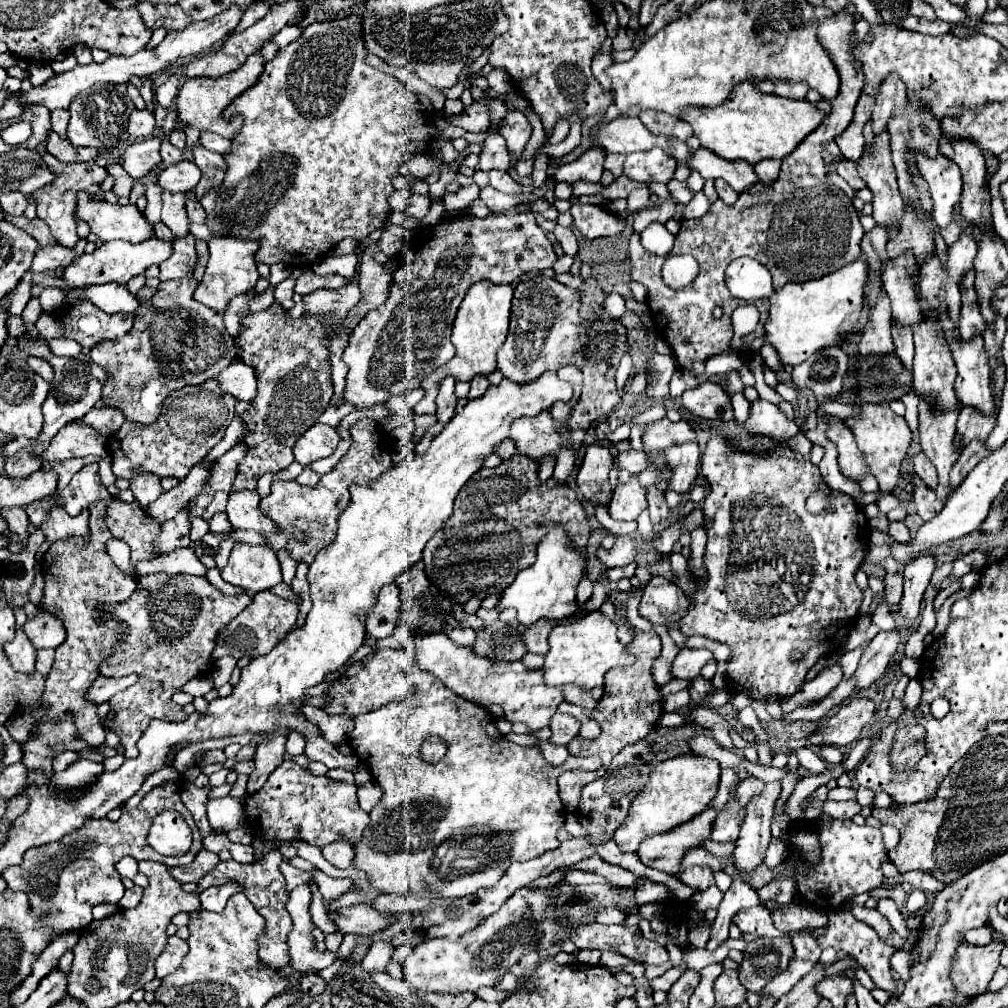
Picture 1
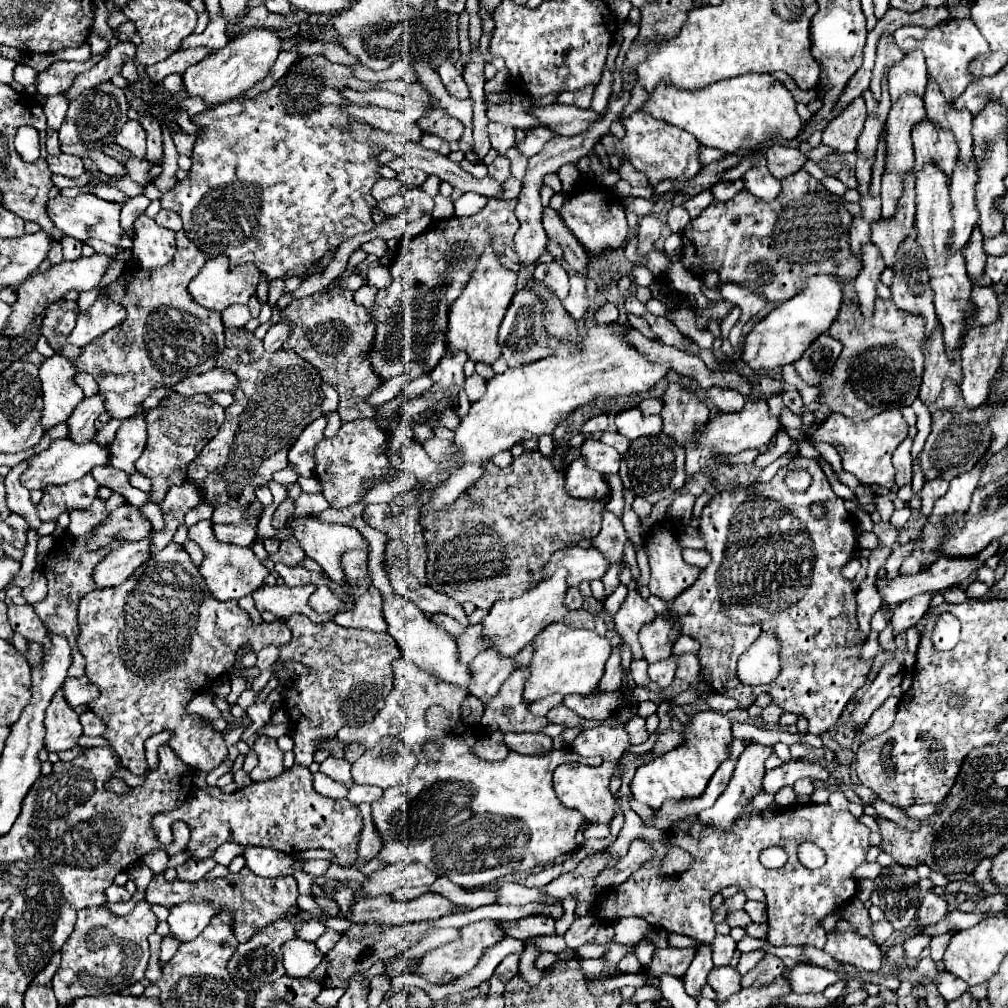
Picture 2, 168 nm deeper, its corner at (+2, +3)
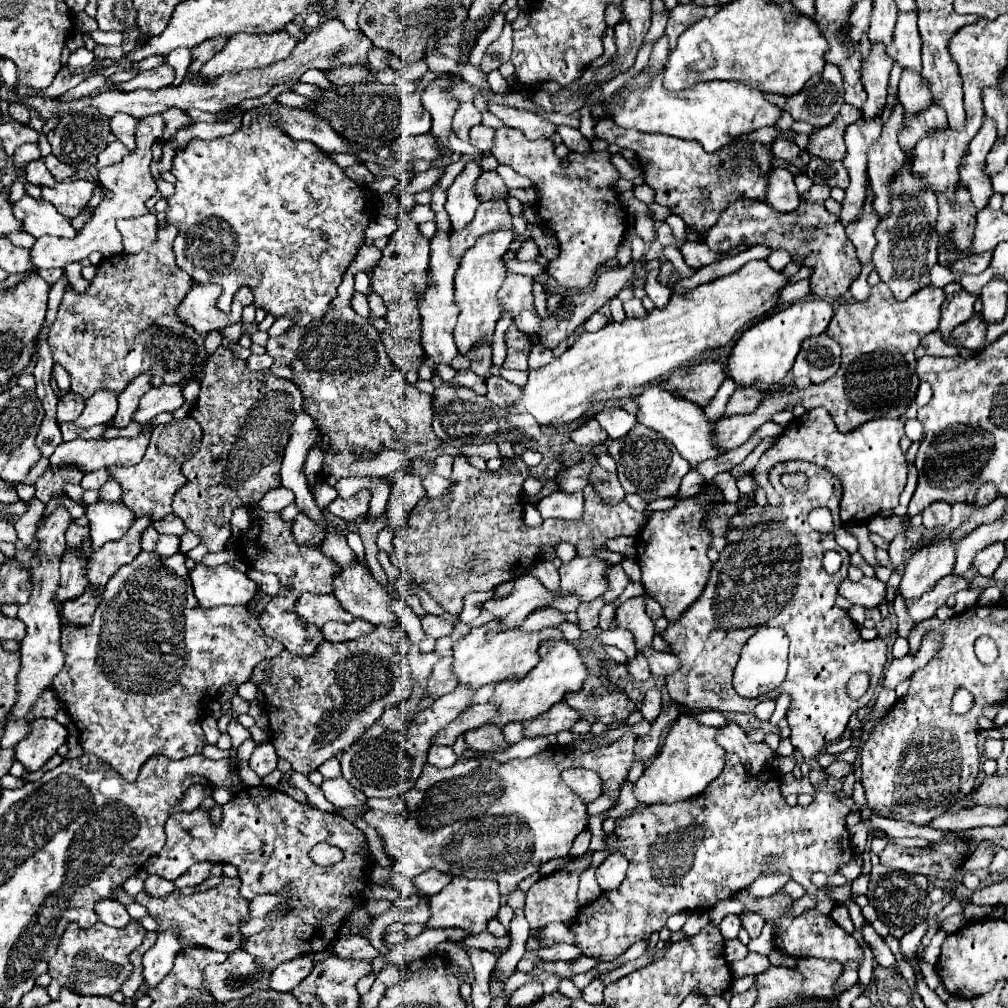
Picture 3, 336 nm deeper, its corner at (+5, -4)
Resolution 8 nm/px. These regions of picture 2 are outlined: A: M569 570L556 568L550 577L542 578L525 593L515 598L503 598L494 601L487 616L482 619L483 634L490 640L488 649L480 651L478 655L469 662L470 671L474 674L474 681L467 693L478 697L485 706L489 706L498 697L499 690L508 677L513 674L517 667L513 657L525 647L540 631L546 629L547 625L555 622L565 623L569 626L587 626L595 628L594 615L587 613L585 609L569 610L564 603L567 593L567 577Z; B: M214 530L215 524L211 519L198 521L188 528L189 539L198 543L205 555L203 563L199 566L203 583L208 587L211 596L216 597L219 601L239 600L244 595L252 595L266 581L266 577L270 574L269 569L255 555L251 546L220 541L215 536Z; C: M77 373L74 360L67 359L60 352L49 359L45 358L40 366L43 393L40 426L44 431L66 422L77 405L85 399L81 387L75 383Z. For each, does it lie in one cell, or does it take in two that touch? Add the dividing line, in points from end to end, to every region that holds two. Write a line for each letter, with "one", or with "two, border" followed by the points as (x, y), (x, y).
A: two, border (489, 647), (492, 646), (502, 656), (512, 657)
B: one
C: one

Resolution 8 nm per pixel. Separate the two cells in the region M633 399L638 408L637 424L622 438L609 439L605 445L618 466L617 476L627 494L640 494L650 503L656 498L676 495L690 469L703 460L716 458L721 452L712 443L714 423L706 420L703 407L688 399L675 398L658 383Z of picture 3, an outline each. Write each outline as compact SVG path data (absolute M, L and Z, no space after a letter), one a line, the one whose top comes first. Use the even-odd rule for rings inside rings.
M658 383L644 389L641 394L633 397L638 412L636 412L637 423L647 428L652 428L660 433L662 437L673 444L680 456L684 458L693 468L703 460L716 458L721 452L712 443L712 429L714 423L708 422L703 414L703 407L697 406L688 399L678 399L660 388Z
M640 423L635 424L622 438L609 439L605 445L607 453L618 466L617 476L627 494L640 494L647 503L656 498L676 495L684 476L692 469L668 439Z

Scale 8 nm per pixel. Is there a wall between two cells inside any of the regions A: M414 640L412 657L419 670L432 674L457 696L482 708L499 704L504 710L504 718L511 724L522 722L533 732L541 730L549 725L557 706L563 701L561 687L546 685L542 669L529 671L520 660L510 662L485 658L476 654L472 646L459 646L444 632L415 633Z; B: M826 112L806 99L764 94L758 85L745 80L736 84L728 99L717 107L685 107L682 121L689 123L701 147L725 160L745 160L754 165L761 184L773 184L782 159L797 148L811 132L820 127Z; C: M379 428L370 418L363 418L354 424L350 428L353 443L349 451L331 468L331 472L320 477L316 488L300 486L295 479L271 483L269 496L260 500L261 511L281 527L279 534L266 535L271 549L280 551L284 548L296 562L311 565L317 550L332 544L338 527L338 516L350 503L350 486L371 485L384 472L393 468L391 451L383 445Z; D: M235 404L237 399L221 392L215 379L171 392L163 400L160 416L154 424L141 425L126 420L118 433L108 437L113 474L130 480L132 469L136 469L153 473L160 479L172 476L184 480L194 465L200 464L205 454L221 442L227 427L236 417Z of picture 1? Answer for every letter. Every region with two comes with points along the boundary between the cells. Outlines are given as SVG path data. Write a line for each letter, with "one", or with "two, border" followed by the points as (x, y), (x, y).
A: one
B: two, border (781, 161), (777, 158), (763, 158), (754, 165)
C: one
D: one

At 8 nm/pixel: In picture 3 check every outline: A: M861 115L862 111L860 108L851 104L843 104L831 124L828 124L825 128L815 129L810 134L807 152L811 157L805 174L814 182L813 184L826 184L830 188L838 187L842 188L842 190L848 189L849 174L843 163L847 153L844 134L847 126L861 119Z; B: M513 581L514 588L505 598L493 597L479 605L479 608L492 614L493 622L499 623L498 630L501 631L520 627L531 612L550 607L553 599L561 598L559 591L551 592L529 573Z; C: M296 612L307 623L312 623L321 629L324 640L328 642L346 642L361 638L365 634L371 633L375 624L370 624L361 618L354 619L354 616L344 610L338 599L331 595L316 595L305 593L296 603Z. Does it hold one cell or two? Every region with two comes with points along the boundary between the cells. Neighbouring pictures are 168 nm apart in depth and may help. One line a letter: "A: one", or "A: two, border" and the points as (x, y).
A: two, border (811, 156), (814, 155), (826, 160), (842, 161)
B: one
C: two, border (355, 619), (350, 622), (330, 620), (320, 628)

